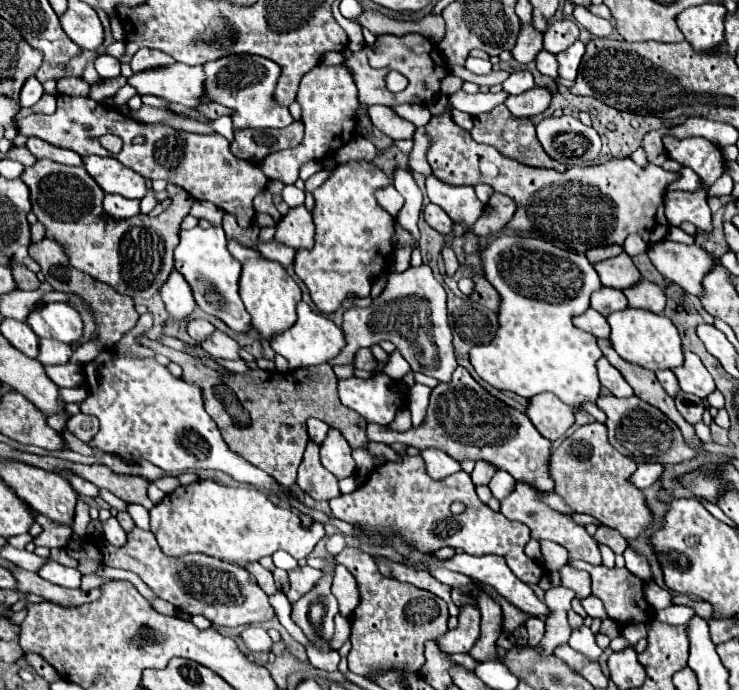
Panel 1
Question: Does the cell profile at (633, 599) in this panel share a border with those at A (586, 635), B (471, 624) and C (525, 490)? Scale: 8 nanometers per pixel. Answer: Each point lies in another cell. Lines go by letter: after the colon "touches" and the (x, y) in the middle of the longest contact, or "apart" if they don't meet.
A: apart
B: apart
C: touches (585, 562)

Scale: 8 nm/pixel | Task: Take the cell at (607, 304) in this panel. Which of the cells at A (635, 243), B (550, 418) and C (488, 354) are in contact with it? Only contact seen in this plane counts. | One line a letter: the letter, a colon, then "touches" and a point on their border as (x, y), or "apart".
A: apart
B: apart
C: touches (592, 293)

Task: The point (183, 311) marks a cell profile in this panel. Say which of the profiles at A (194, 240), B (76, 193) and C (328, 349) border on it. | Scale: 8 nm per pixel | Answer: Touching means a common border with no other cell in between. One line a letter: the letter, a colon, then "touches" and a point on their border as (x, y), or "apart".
A: touches (188, 285)
B: touches (165, 281)
C: apart

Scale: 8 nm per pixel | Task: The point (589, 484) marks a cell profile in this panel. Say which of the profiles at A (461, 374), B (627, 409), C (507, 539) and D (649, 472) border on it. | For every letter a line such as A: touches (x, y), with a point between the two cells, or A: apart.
A: touches (550, 472)
B: touches (616, 448)
C: apart
D: touches (632, 483)

